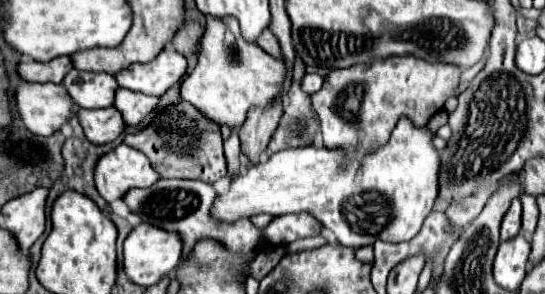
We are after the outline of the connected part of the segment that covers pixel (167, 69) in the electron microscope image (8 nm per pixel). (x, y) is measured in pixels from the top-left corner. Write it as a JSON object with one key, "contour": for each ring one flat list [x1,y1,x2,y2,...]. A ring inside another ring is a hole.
{"contour":[[164,47,162,53,150,63,134,63,114,77,120,87,142,91,146,95,164,95,186,73,186,59,172,47]]}

